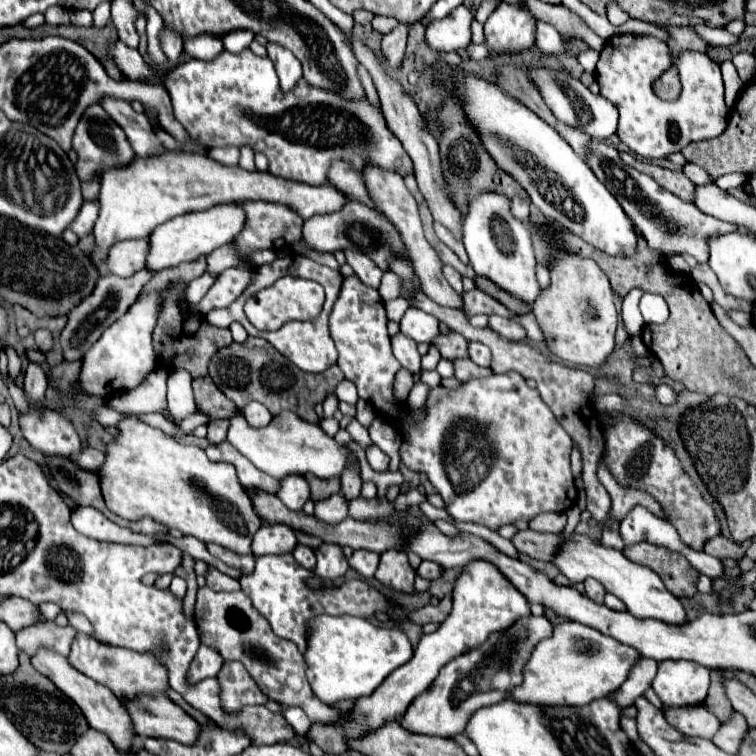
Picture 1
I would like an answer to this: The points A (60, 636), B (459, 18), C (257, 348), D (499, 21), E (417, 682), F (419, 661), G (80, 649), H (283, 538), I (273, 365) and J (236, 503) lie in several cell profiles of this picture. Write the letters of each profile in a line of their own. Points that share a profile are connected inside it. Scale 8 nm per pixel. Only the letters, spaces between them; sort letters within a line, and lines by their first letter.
A
B
C I
D
E F
G
H
J

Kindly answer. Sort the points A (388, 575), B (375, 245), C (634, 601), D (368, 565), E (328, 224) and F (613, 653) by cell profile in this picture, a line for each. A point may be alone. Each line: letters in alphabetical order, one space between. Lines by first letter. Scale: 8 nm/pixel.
A
B E
C
D
F

